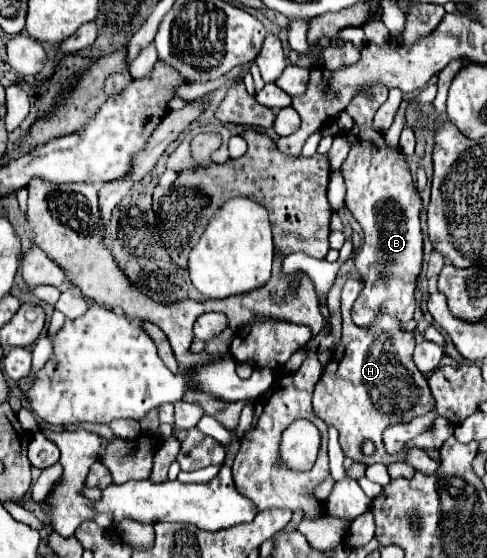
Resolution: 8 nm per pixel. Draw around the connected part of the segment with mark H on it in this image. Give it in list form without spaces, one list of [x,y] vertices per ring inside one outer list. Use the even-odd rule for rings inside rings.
[[[347,280],[343,286],[343,340],[341,346],[331,354],[331,362],[315,386],[313,410],[319,418],[339,430],[341,448],[355,462],[381,462],[389,466],[393,462],[405,462],[405,454],[387,454],[383,446],[383,432],[393,424],[409,422],[421,414],[431,412],[433,396],[429,392],[427,378],[417,370],[413,362],[413,334],[401,332],[401,324],[385,314],[365,328],[353,324],[351,308],[361,288],[361,280]],[[363,440],[373,440],[377,446],[377,452],[371,458],[361,454]]]

